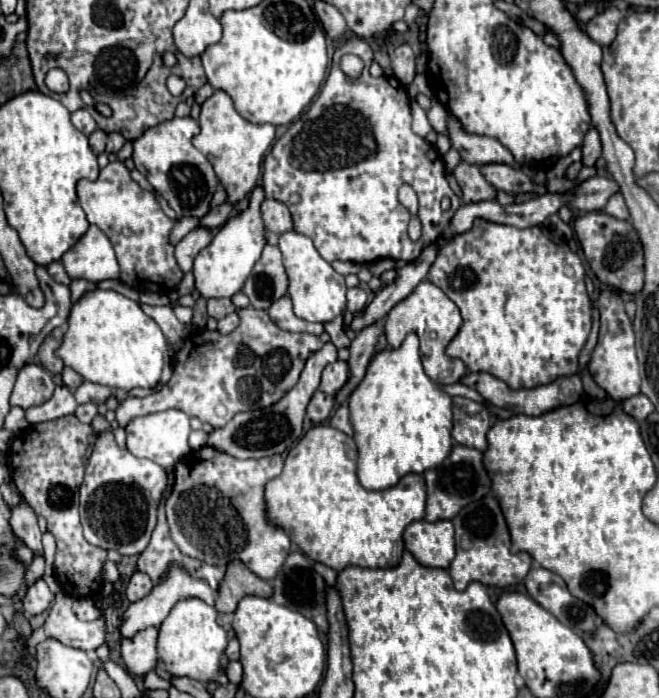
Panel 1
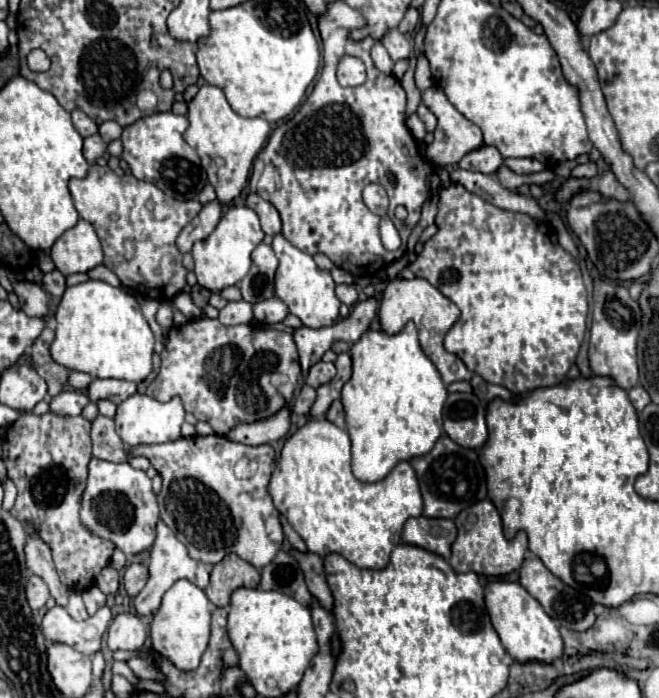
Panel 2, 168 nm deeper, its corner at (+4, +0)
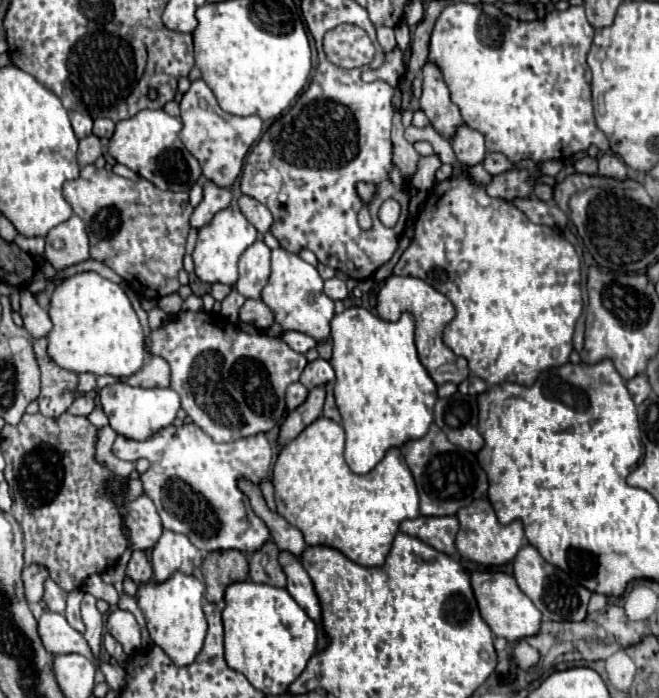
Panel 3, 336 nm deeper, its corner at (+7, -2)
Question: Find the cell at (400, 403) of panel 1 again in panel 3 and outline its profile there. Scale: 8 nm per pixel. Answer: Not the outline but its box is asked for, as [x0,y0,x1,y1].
[332,308,438,474]

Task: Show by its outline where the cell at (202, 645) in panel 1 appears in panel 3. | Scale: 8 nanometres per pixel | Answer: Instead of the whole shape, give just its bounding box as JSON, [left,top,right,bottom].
[138,572,206,666]

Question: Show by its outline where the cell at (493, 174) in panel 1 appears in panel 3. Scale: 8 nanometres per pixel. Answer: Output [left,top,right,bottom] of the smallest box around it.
[452,126,486,166]

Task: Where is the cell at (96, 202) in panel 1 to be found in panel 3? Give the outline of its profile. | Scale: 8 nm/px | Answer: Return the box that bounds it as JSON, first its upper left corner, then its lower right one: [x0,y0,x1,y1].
[64,164,194,300]

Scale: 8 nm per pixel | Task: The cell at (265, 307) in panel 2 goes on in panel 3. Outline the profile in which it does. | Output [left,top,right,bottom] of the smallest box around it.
[240,300,274,328]

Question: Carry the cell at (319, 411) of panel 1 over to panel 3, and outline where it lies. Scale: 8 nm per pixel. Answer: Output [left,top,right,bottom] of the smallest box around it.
[286,382,308,410]

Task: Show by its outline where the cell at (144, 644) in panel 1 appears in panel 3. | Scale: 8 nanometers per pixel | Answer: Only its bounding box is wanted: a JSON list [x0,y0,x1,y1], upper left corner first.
[106,610,140,654]

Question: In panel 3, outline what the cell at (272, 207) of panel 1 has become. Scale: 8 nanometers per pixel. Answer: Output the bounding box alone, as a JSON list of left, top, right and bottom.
[238,196,272,234]

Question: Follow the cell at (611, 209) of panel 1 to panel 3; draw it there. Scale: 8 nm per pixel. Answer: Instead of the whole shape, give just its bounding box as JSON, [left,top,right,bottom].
[598,154,628,180]

